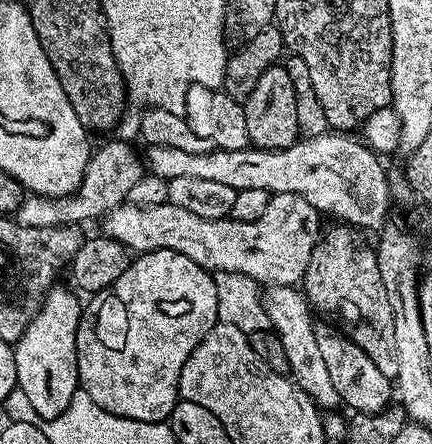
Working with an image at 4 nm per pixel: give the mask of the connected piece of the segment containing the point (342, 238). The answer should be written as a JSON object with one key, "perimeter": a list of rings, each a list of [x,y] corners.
{"perimeter":[[[344,228],[337,238],[325,241],[314,251],[302,279],[302,293],[317,315],[336,314],[344,325],[346,337],[362,348],[387,378],[395,379],[398,347],[394,341],[394,312],[386,296],[386,284],[382,284],[382,272],[378,272],[375,249],[371,245],[356,246],[351,233],[351,229]]]}

